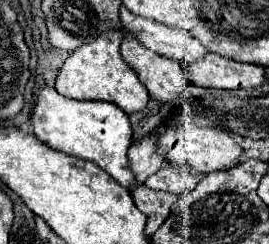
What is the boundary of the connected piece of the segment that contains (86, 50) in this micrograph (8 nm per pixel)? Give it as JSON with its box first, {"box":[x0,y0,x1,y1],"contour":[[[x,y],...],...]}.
{"box":[56,30,148,114],"contour":[[[108,30],[100,34],[94,42],[88,42],[80,46],[80,50],[72,52],[64,66],[60,68],[60,74],[56,78],[56,90],[74,100],[104,100],[120,106],[126,114],[140,112],[148,104],[148,90],[140,84],[138,74],[128,66],[120,56],[120,42],[124,38],[124,30]]]}

